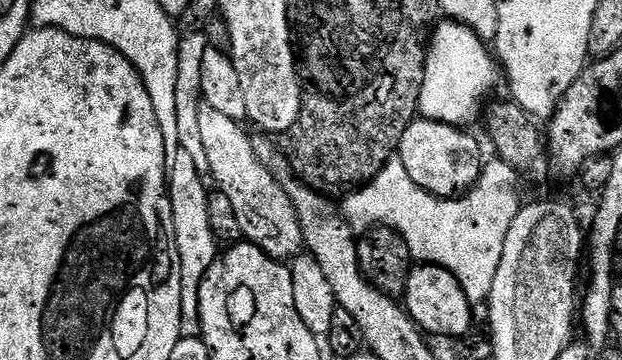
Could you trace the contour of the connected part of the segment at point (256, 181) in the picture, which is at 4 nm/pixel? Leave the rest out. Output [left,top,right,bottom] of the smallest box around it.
[201,107,306,262]

